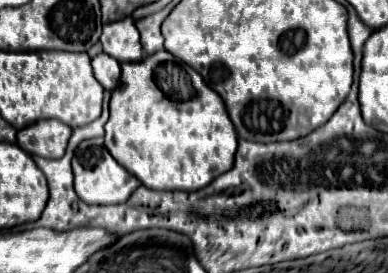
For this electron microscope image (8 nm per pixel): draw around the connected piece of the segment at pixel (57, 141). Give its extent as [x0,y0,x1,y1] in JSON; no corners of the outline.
[18,119,72,159]

